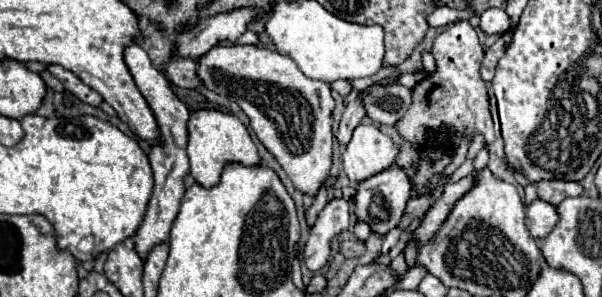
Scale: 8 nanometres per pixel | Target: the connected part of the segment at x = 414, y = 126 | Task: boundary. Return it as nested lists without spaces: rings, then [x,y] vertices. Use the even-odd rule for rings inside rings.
[[[458,20],[452,24],[446,32],[442,32],[434,40],[432,54],[436,58],[436,72],[428,74],[416,88],[414,88],[414,100],[410,110],[402,120],[398,120],[396,128],[402,134],[404,140],[412,142],[414,148],[436,144],[444,146],[448,140],[442,134],[442,128],[450,128],[452,132],[452,146],[458,146],[460,134],[468,132],[482,132],[486,138],[486,144],[494,140],[494,126],[488,112],[488,96],[486,96],[486,84],[480,80],[480,64],[484,60],[484,50],[478,42],[478,36],[468,20]]]

